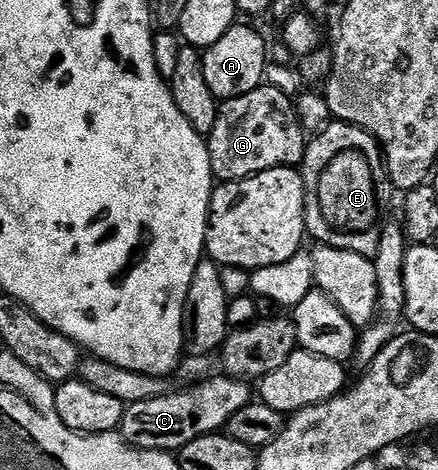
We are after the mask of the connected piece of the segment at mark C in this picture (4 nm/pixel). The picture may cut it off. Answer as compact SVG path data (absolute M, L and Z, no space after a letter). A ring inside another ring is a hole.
M211 377L192 389L183 389L180 393L168 392L157 399L133 403L123 410L121 436L128 445L137 449L161 449L178 451L184 449L193 439L207 433L218 433L241 411L241 407L252 404L253 389L246 380L237 377Z

